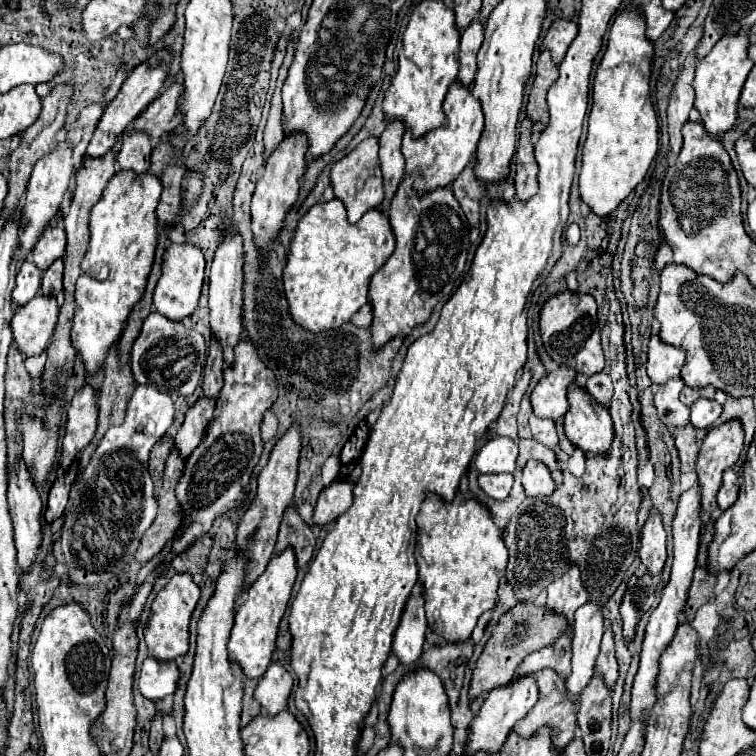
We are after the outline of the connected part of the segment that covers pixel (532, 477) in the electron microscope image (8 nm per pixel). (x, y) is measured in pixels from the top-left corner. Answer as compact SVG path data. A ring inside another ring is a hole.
M529 460L521 470L521 484L527 496L549 496L555 490L555 482L545 464Z

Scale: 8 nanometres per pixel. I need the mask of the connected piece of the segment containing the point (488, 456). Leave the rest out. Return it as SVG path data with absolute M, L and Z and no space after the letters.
M495 436L475 456L475 468L481 474L513 472L515 460L517 460L517 444L507 436Z

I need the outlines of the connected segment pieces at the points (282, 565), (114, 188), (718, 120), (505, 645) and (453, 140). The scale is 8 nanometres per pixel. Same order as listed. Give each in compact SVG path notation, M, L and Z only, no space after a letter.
M287 548L281 554L271 558L267 570L249 588L249 592L245 594L243 602L239 604L239 608L235 612L231 638L229 638L229 660L237 662L247 678L259 680L265 674L265 670L267 670L267 666L271 662L279 622L281 622L281 618L283 618L283 614L287 610L295 576L297 576L295 554L293 554L291 548Z
M143 132L125 134L121 150L117 154L117 162L125 170L109 180L101 200L91 210L91 242L81 262L81 276L77 280L77 308L71 334L73 348L77 350L77 356L81 358L87 374L95 374L103 366L107 352L121 338L125 320L133 304L143 296L147 276L153 266L157 246L155 208L161 196L161 182L157 180L157 176L147 172L151 164L149 158L149 136L145 136Z
M741 30L737 36L723 36L713 50L697 64L693 88L695 88L695 108L701 114L701 122L705 130L719 138L723 132L731 130L737 122L737 110L739 110L739 96L743 90L743 84L747 80L747 74L751 72L753 62L747 58L747 46L749 36L747 30Z
M519 602L515 608L507 610L491 638L487 640L485 644L485 650L483 654L479 656L477 660L477 666L473 670L473 680L471 680L471 688L469 688L469 696L471 700L475 702L477 698L485 696L491 688L495 686L505 686L511 682L513 674L515 674L515 668L523 662L525 656L529 656L531 652L535 650L541 650L545 646L549 646L555 638L559 638L559 634L567 628L567 622L565 618L561 618L559 614L551 614L549 610L545 610L545 606L533 606L533 604L527 604L527 602Z
M455 82L443 102L443 112L449 120L447 128L437 128L425 134L423 138L413 138L409 134L403 136L401 152L405 156L405 174L419 174L419 178L413 184L413 190L423 196L427 192L433 192L437 188L449 188L455 178L463 172L463 168L473 160L473 154L477 150L477 142L481 138L483 130L483 112L481 104L471 96L471 90L461 86L461 82Z

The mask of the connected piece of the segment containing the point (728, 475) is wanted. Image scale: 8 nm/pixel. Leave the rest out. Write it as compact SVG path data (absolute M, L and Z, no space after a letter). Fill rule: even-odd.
M729 468L729 470L725 470L723 484L721 484L719 492L717 492L717 504L719 504L719 508L721 510L727 510L737 500L737 494L739 494L739 478Z

